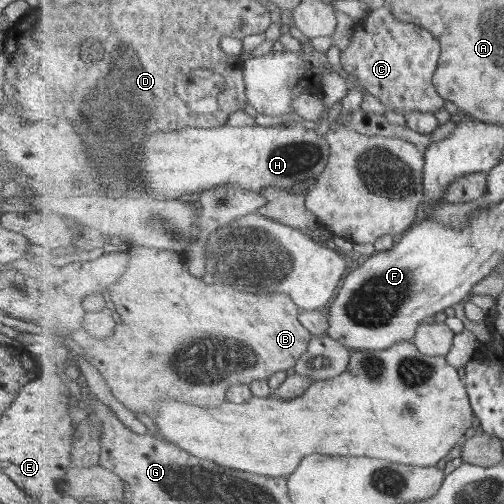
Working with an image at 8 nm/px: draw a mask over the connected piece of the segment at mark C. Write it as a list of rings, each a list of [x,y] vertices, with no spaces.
[[[389,4],[369,10],[364,20],[355,27],[352,46],[341,54],[345,72],[357,76],[360,89],[376,96],[396,113],[435,113],[445,106],[444,97],[432,84],[440,63],[440,41],[426,27],[413,22],[397,20]]]

